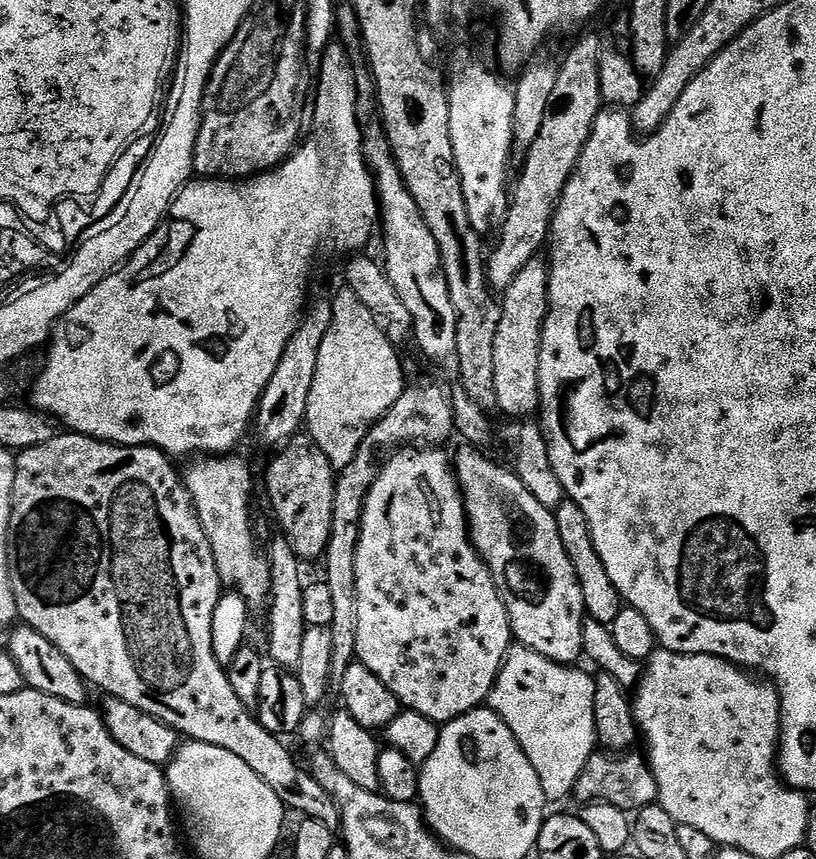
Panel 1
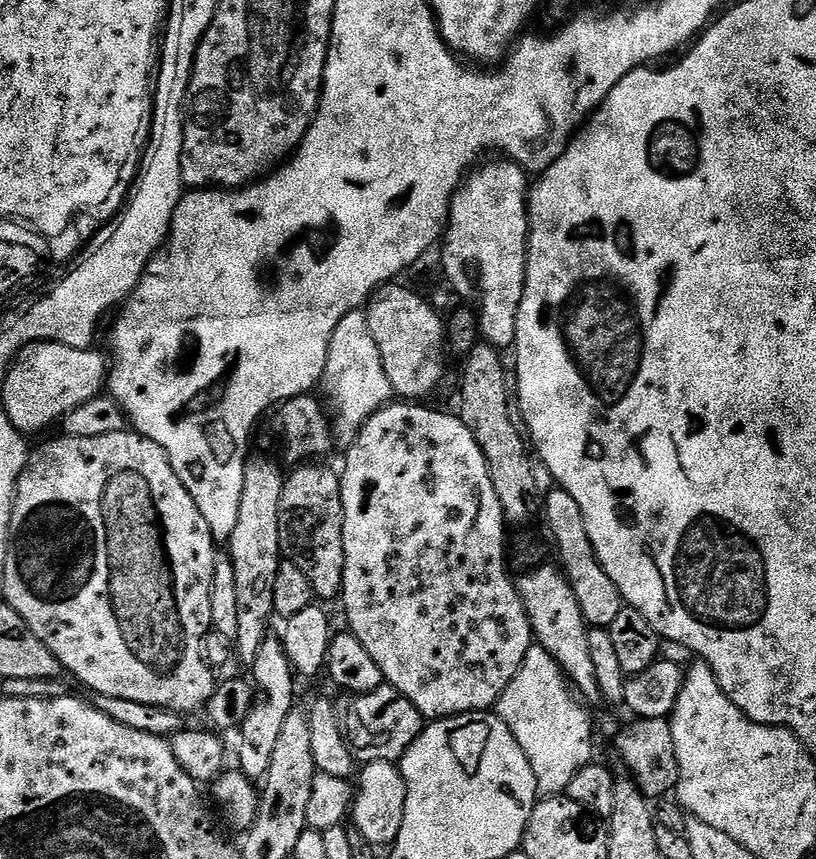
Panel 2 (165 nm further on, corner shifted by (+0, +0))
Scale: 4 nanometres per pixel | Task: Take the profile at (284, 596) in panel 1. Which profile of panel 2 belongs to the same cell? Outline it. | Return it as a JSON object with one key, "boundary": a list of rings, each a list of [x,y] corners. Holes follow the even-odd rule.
{"boundary":[[[270,634],[264,638],[250,666],[250,672],[252,672],[251,679],[257,692],[253,697],[252,708],[247,712],[246,718],[238,729],[240,742],[238,744],[239,764],[237,765],[245,777],[256,782],[263,779],[269,770],[272,753],[280,737],[284,720],[296,706],[294,702],[296,678],[285,653],[283,641],[277,635],[274,637],[274,634]]]}

